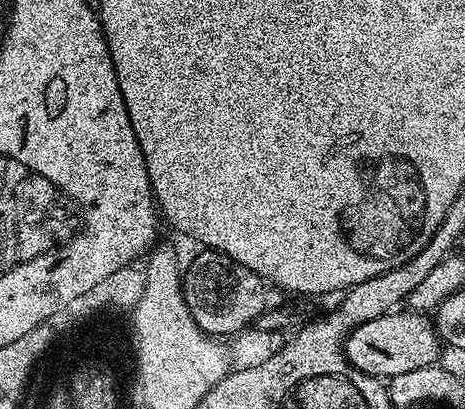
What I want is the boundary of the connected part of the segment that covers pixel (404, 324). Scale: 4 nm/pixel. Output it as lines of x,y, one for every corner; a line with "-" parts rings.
409,309
394,311
358,324
344,344
347,362
358,371
381,379
391,379
402,373
435,366
439,362
440,349
442,342
435,322
427,314

